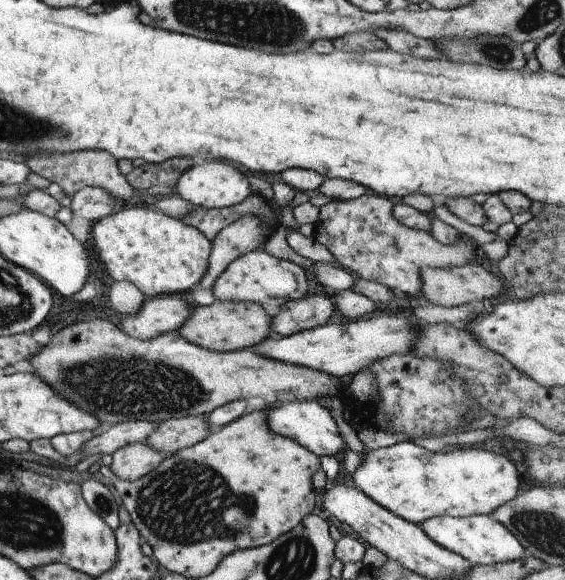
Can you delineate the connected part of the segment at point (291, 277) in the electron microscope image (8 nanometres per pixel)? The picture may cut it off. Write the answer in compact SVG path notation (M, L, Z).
M261 249L247 253L229 264L213 283L211 292L214 298L220 301L260 304L274 317L280 312L282 305L307 296L307 288L309 280L300 266L278 259Z

